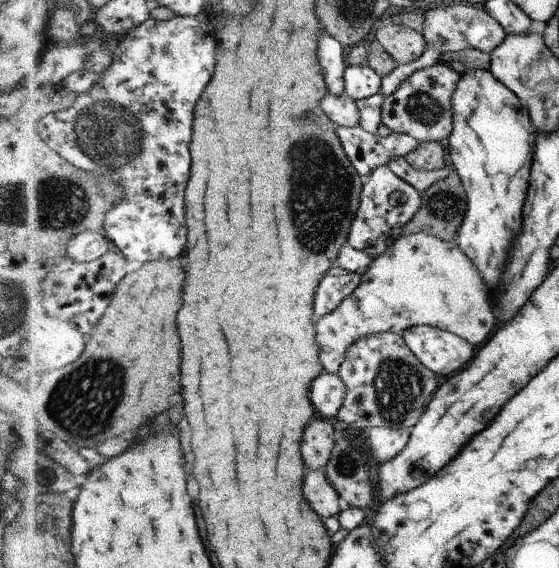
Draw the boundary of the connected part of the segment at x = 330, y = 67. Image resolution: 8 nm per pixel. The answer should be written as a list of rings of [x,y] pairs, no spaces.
[[[325,31],[321,33],[317,43],[317,61],[323,69],[329,91],[341,95],[344,92],[344,71],[347,66],[343,59],[343,47],[340,41],[325,35]]]

